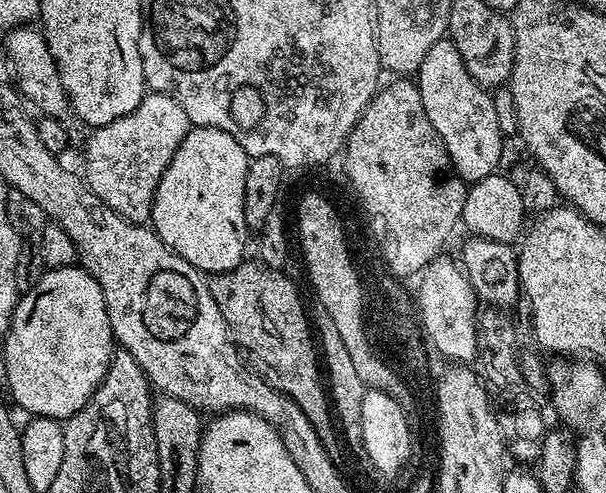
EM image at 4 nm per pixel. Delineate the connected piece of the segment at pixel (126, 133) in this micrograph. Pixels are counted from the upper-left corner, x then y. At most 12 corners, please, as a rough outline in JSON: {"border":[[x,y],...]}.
{"border":[[144,95],[96,127],[85,183],[119,216],[151,215],[189,121]]}

